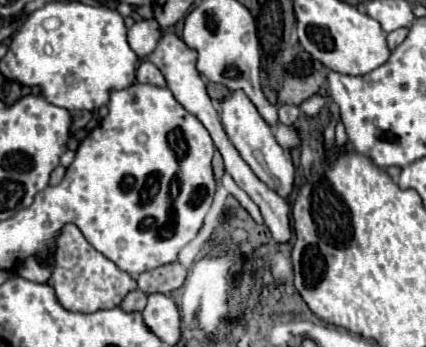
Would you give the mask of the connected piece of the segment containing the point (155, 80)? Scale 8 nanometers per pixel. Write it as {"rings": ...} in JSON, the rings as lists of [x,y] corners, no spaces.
{"rings":[[[141,62],[139,64],[139,68],[137,68],[137,82],[147,82],[147,84],[153,84],[153,86],[165,86],[163,74],[151,62]]]}

